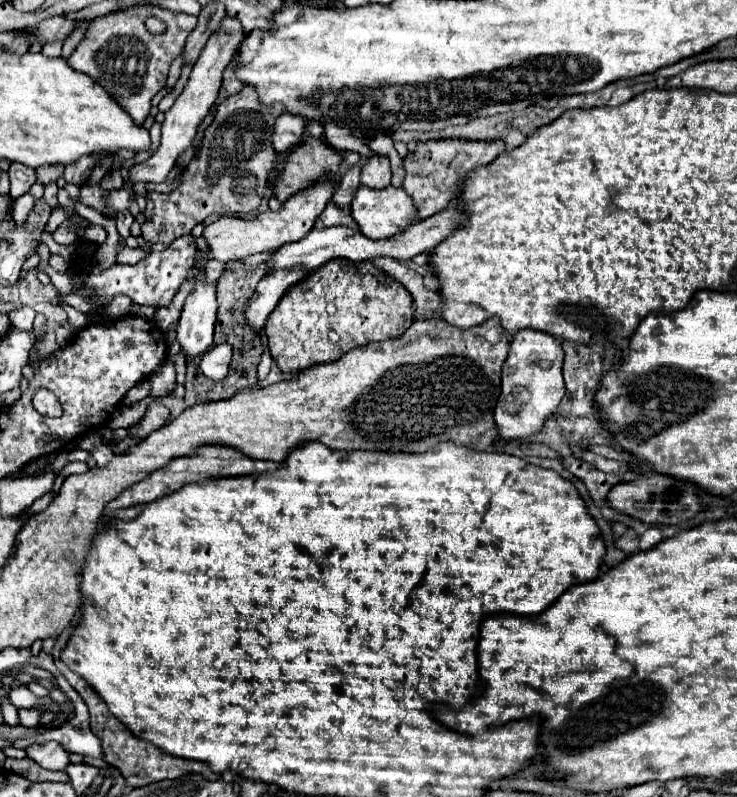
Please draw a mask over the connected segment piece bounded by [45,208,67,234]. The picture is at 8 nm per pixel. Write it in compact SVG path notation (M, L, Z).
M61 208L54 209L46 225L45 231L49 234L53 234L66 217L64 210L61 210Z

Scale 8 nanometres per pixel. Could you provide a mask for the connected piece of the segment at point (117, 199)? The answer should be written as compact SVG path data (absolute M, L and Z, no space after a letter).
M123 186L121 190L113 190L109 192L109 198L107 198L107 204L115 208L115 212L121 212L125 208L129 208L129 198L131 198L131 192L127 186Z

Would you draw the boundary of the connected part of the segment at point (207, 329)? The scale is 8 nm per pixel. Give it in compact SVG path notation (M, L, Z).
M197 276L193 290L185 300L175 338L185 356L197 356L211 348L213 328L217 320L217 290L205 276Z

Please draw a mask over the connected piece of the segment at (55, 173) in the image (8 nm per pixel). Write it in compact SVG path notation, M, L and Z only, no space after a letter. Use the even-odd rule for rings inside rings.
M53 164L53 166L43 166L43 168L37 168L35 174L37 174L37 182L41 184L49 184L49 182L55 182L63 176L63 164Z

